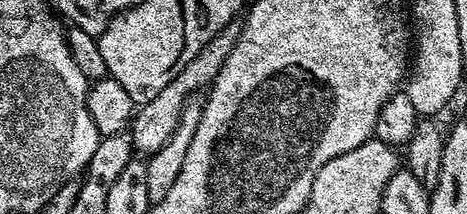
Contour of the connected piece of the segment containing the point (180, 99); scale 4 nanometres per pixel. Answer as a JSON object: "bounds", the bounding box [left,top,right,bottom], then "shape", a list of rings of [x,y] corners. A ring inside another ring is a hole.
{"bounds":[128,25,239,157],"shape":[[[231,25],[225,27],[219,35],[214,35],[212,41],[208,41],[208,45],[204,45],[204,49],[200,49],[200,53],[196,53],[196,57],[192,57],[192,61],[188,61],[184,65],[184,69],[180,69],[178,76],[168,85],[164,85],[164,89],[160,89],[160,93],[156,93],[156,97],[152,97],[152,101],[141,104],[135,110],[128,128],[135,152],[146,157],[154,155],[166,144],[168,137],[172,137],[172,133],[176,133],[178,123],[182,120],[182,111],[193,96],[190,94],[200,90],[201,87],[209,88],[213,84],[228,53],[232,53],[232,45],[238,40],[238,32],[239,28]]]}

